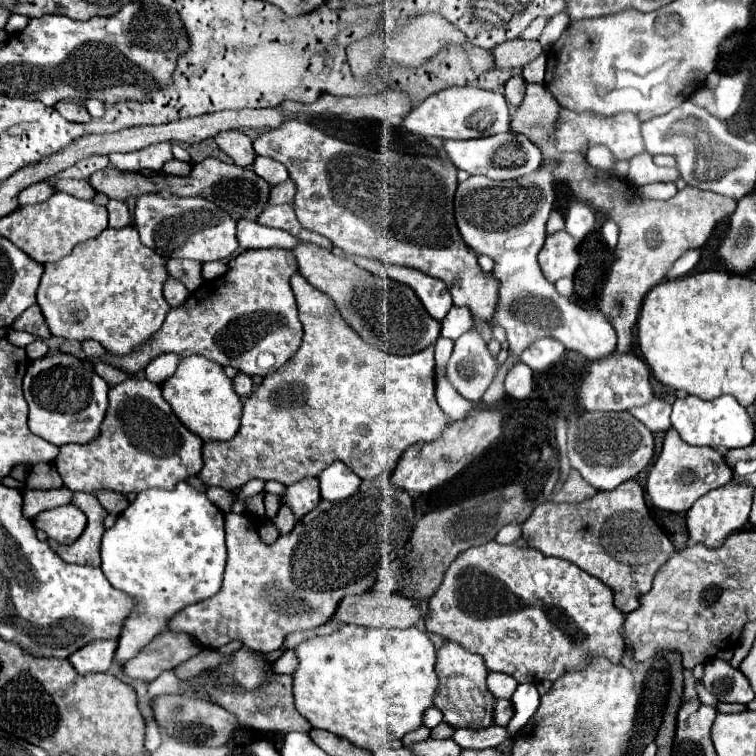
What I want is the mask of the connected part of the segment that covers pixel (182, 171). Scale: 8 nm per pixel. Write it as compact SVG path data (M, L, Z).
M169 160L163 166L163 172L165 174L171 174L171 176L189 176L191 164L189 162L181 162L181 160Z

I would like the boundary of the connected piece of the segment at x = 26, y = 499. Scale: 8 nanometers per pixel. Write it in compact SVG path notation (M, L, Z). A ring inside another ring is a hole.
M59 488L53 492L33 492L25 490L23 492L23 516L33 520L37 514L49 508L57 508L63 504L71 502L71 492L67 488Z

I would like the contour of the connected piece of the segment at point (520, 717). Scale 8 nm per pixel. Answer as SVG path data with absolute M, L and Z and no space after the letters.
M519 684L511 696L511 702L515 712L507 730L509 730L509 736L515 736L515 732L519 732L519 728L527 724L527 720L533 716L539 706L539 692L535 684Z

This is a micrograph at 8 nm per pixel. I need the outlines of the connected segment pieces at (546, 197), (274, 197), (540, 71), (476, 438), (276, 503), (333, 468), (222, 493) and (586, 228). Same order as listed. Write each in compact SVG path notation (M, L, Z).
M549 164L549 166L543 166L541 170L535 170L529 176L509 180L509 182L495 182L495 180L489 180L487 176L467 178L465 182L457 186L457 192L455 192L455 222L457 222L463 242L475 252L487 254L495 262L495 276L501 282L501 292L499 292L501 302L499 302L493 322L507 330L511 358L519 362L519 356L523 354L523 350L537 338L555 338L567 350L575 350L583 354L587 360L599 360L617 350L617 332L613 330L613 326L607 322L607 318L599 310L581 308L569 302L567 298L559 296L555 286L545 280L537 264L537 252L541 250L545 242L545 222L555 202L553 168L555 164Z
M285 180L283 184L277 184L271 188L271 198L269 204L283 204L283 202L293 202L295 196L295 184L293 180Z
M541 54L537 60L529 62L523 68L523 78L527 82L543 82L543 74L545 74L545 54Z
M475 408L475 412L467 416L467 420L449 424L439 440L415 444L409 450L405 450L397 462L397 468L389 474L389 482L399 490L409 492L413 498L431 492L433 488L451 480L467 464L471 464L493 440L499 438L499 434L501 434L501 412Z
M265 494L265 510L267 510L267 518L273 520L279 512L279 506L281 506L281 498L275 496L275 494Z
M335 462L323 470L323 474L319 476L319 484L321 484L321 498L337 502L355 494L359 490L361 480L343 462Z
M207 488L207 498L209 498L219 510L223 510L225 514L231 512L233 496L231 496L229 490L225 490L225 488Z
M571 202L571 208L567 212L567 220L565 220L565 230L577 238L583 240L585 234L589 234L595 228L595 214L587 204L581 202Z

